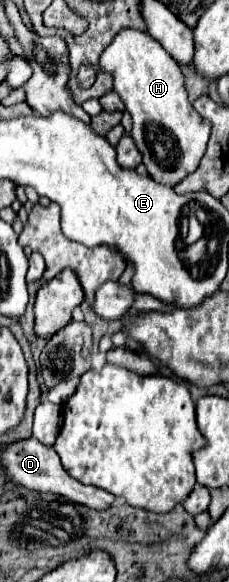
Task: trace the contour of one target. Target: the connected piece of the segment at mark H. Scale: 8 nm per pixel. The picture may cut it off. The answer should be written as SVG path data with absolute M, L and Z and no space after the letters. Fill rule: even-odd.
M123 28L99 58L99 68L113 76L113 90L121 96L133 118L131 136L143 152L143 164L153 180L175 186L189 172L197 170L205 154L211 124L203 120L187 100L185 78L173 56L149 32Z

